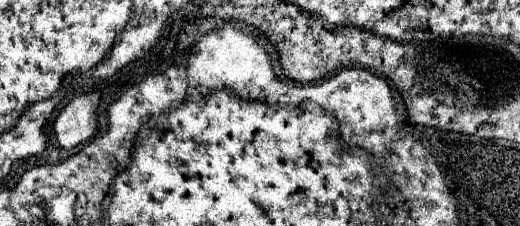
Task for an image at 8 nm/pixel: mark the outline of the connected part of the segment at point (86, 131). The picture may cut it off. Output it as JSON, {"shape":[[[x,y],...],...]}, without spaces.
{"shape":[[[85,93],[81,97],[75,97],[67,107],[63,107],[53,125],[57,141],[63,149],[77,147],[79,143],[87,141],[97,133],[99,103],[101,103],[99,93]]]}

